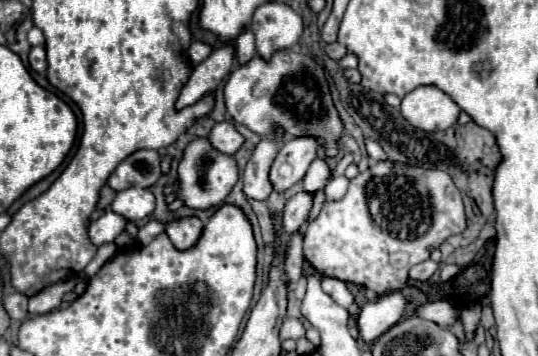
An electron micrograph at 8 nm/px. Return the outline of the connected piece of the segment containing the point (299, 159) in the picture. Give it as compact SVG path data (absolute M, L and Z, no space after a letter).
M287 138L271 166L271 184L277 190L285 190L303 180L309 164L319 150L317 138Z

